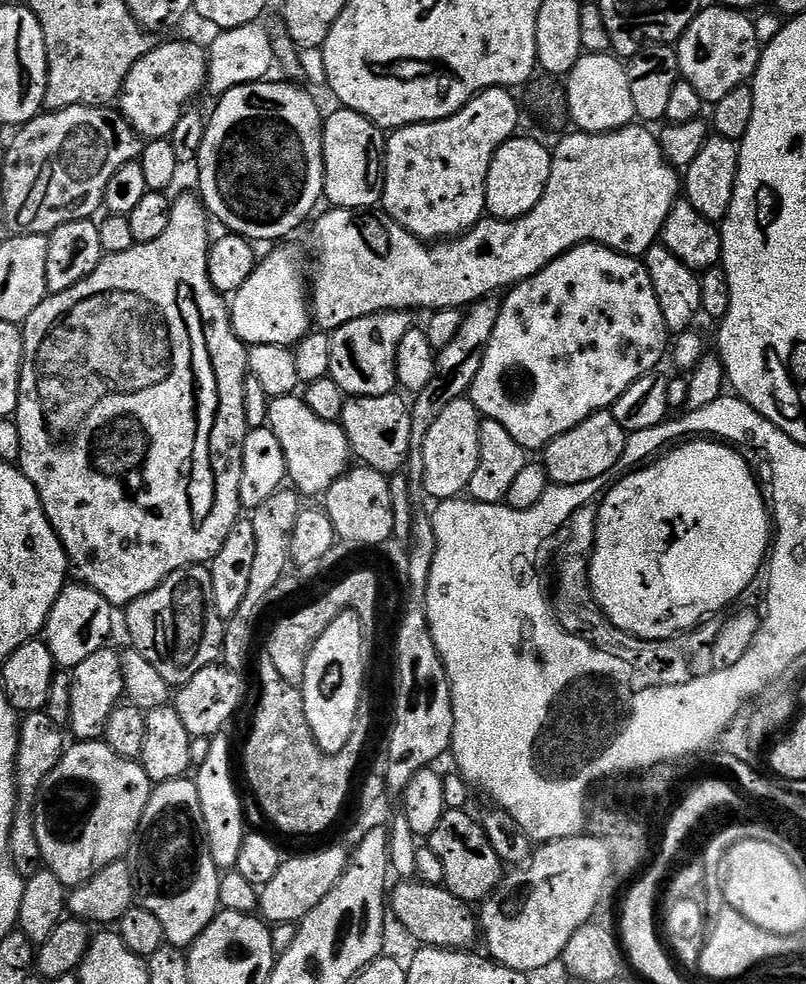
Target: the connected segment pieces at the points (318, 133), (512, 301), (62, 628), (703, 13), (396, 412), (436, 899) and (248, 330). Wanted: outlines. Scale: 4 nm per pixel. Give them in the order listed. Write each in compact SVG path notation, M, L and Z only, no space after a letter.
M249 83L215 101L216 109L212 117L207 117L198 157L198 195L229 233L253 242L280 242L317 211L316 203L321 203L324 195L324 126L315 95L304 91L308 90L290 83Z
M600 244L571 248L538 274L515 285L502 301L470 399L481 417L506 426L514 442L526 450L542 450L558 434L566 434L590 414L611 409L638 378L661 367L660 359L665 359L670 348L662 306L658 306L658 294L654 294L643 259L624 256Z
M69 583L59 594L44 624L42 639L47 644L50 654L56 659L61 669L76 668L90 654L109 643L108 635L112 632L112 612L114 605L102 594L84 584Z
M704 6L681 34L675 49L681 77L698 90L705 105L714 106L722 102L730 90L738 90L738 86L748 84L756 75L762 41L756 32L756 20L749 13L736 12L733 8Z
M399 393L380 396L356 396L345 399L338 421L343 428L348 447L361 459L365 467L378 470L387 476L401 471L408 462L412 428L409 403Z
M408 878L396 889L390 892L390 912L396 915L396 920L417 940L417 945L429 948L454 948L457 950L468 950L473 947L472 943L478 940L478 916L473 905L467 900L459 900L456 895L449 892L447 888L438 884L425 884Z
M276 246L242 282L230 300L232 329L245 346L294 346L310 331L310 280L304 276L304 256L296 248Z

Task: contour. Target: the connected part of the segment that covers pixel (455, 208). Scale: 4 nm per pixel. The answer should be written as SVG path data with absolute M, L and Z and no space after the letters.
M487 88L479 92L462 110L444 120L428 124L411 124L397 128L384 145L384 179L382 181L382 210L398 226L425 242L459 238L479 224L486 216L486 174L490 162L506 141L517 135L520 108L511 91L506 88Z

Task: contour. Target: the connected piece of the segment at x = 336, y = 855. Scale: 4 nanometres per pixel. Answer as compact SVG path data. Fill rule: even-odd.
M328 848L325 852L308 852L305 856L291 856L285 859L284 865L259 889L260 907L259 915L263 917L269 925L296 924L304 920L334 890L338 878L348 868L350 859L349 849Z

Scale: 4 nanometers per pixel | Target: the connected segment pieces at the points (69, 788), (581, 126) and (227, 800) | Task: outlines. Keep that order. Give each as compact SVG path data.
M85 740L73 743L73 745L73 748L71 745L65 751L63 758L58 762L58 766L54 766L54 770L50 770L50 774L46 774L46 778L36 795L36 809L34 809L34 830L40 847L40 860L43 867L52 872L54 878L58 878L58 882L62 882L65 889L68 890L74 889L80 884L85 884L87 880L94 878L94 874L98 874L98 870L106 870L106 866L110 866L110 862L125 859L129 855L132 840L135 837L135 832L139 830L139 822L142 821L146 802L150 802L150 794L154 787L151 778L148 777L139 760L127 760L118 754L114 754L114 750L110 750L110 746L106 746L100 740Z
M589 52L581 56L574 70L566 77L566 112L572 115L572 120L576 123L575 127L582 132L613 132L619 128L626 128L637 119L634 110L634 98L630 98L630 78L628 69L623 59L615 55L603 52L594 54Z
M224 738L212 740L210 754L206 762L195 769L194 779L198 798L201 799L202 815L205 819L206 834L209 838L208 853L214 858L214 866L221 870L235 869L238 853L242 851L242 842L246 835L244 828L244 808L240 805L240 792L232 781L232 760L228 757L228 744Z

